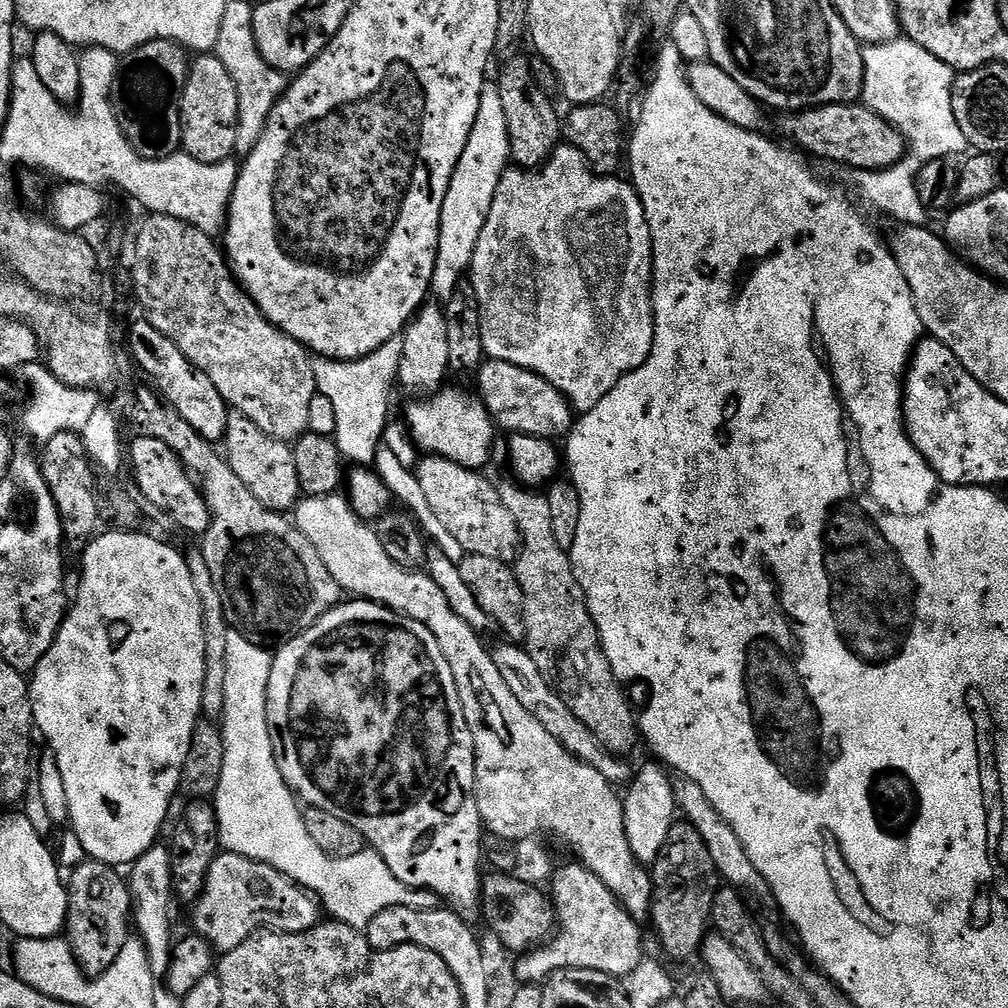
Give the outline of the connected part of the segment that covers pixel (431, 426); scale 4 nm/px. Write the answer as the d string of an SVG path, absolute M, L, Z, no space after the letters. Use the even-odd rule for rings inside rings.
M441 387L431 393L430 398L420 398L417 404L408 408L408 428L421 448L421 453L435 454L458 466L480 470L492 456L492 443L496 440L498 429L492 422L479 395L471 396L460 388Z

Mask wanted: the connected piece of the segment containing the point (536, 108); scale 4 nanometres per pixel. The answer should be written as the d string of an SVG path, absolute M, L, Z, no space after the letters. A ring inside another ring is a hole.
M523 55L503 61L498 79L502 94L502 111L506 113L506 130L510 141L511 159L522 168L538 168L552 156L552 151L562 143L562 120L556 117L553 97L539 88L531 74L529 61Z

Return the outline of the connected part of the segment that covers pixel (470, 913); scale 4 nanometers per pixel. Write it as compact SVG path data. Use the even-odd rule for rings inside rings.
M352 598L349 601L349 604L347 602L337 604L325 616L318 618L314 626L295 636L288 644L281 644L275 649L268 683L266 714L268 733L270 742L274 746L274 758L278 762L278 770L289 788L305 805L318 806L318 810L326 810L344 819L345 822L350 822L350 826L362 830L371 851L381 856L386 866L390 866L390 874L394 874L398 882L411 888L433 892L437 898L447 902L459 912L463 920L475 921L475 916L477 918L481 911L482 887L482 871L480 872L482 825L476 805L476 751L470 726L466 722L466 714L462 710L458 686L454 682L454 670L450 670L446 654L442 654L438 638L434 638L434 634L430 634L430 630L426 630L422 622L403 616L393 608L375 604L372 600Z

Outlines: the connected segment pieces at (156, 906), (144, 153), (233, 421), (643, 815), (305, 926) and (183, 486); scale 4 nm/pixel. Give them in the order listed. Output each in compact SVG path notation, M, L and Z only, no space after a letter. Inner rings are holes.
M154 846L150 850L146 850L146 854L137 858L135 864L130 868L130 872L132 872L130 887L134 901L134 928L144 942L156 982L163 981L167 977L174 947L171 916L172 904L174 905L172 853L167 847L160 847Z
M155 40L138 46L132 52L123 53L120 68L116 72L116 81L112 87L112 109L116 112L118 126L133 150L147 160L161 160L177 155L182 148L180 126L180 94L188 80L190 52L173 40Z
M236 414L229 419L226 426L222 452L230 470L234 470L234 474L242 478L246 490L250 490L250 494L254 494L254 498L258 498L262 506L281 514L288 514L300 503L302 493L298 470L294 466L294 454L289 441L274 438L266 434L266 430L258 430L258 426L250 422L250 418Z
M663 763L644 764L635 769L634 775L623 793L624 821L626 822L626 838L630 842L630 850L634 850L637 860L648 866L658 858L662 844L670 833L672 824L678 820L676 806L676 790L673 777Z
M225 851L214 858L202 894L191 912L195 935L210 941L220 954L242 946L246 938L261 930L305 932L322 920L320 901L305 888L261 860Z
M143 434L137 435L137 440L133 442L132 449L127 449L126 456L132 460L132 476L134 487L141 497L144 496L157 508L158 511L168 511L168 516L184 532L196 538L203 537L204 531L210 526L212 513L208 510L208 504L204 500L203 491L194 479L193 473L185 468L180 456L153 436Z

